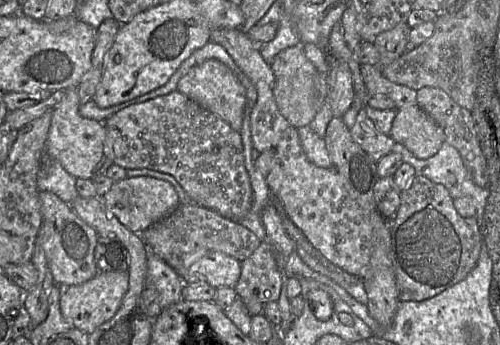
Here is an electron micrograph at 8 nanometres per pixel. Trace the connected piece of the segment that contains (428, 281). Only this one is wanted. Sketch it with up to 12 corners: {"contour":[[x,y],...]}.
{"contour":[[416,174],[390,221],[399,302],[476,266],[483,235]]}

